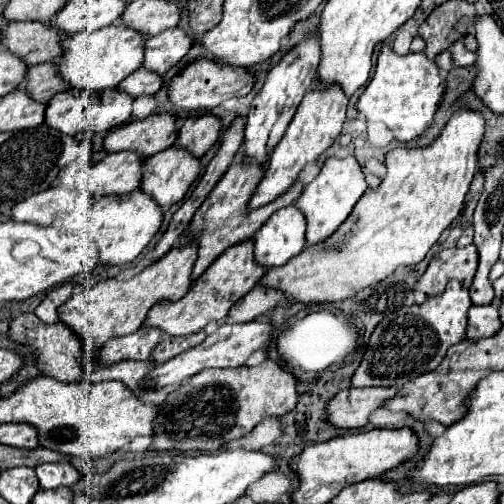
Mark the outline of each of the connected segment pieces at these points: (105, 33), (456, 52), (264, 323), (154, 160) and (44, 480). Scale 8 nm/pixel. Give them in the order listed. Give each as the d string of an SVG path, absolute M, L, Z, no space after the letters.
M105 26L93 34L77 32L71 38L63 40L63 54L55 62L59 66L59 74L79 90L105 90L117 88L117 84L127 78L131 72L143 66L145 60L145 40L147 36L129 26Z
M455 42L453 48L451 48L451 54L453 54L453 60L455 60L455 66L473 66L477 62L477 54L473 52L467 52L467 48L461 44L461 42Z
M257 318L253 322L245 322L245 324L221 324L217 328L217 332L213 332L211 336L207 336L199 346L175 356L173 360L155 366L149 372L149 378L145 382L145 386L153 388L153 390L161 390L173 384L183 382L185 378L191 378L193 374L201 372L203 368L239 368L245 364L245 360L255 352L255 350L265 350L269 346L271 340L271 324L267 318Z
M171 146L145 160L141 190L167 210L183 200L199 172L201 162L197 156L181 146Z
M67 460L39 464L35 470L37 470L41 490L51 490L51 488L59 488L59 486L73 486L81 478L81 474Z

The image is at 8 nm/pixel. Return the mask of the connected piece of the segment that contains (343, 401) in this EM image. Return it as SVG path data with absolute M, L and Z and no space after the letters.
M345 388L327 404L327 422L335 428L363 428L373 410L395 396L395 388Z

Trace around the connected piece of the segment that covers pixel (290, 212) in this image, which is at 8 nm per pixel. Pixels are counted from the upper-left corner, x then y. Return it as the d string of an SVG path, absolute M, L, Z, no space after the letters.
M295 206L277 210L253 236L255 262L273 268L305 248L305 218Z

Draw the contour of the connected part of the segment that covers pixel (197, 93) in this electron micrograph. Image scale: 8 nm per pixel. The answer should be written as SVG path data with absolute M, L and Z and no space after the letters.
M197 58L193 64L189 64L183 74L177 74L169 84L169 100L175 108L215 108L221 102L235 98L235 96L247 96L253 90L255 76L247 68L227 66L221 62L215 62L211 58Z

